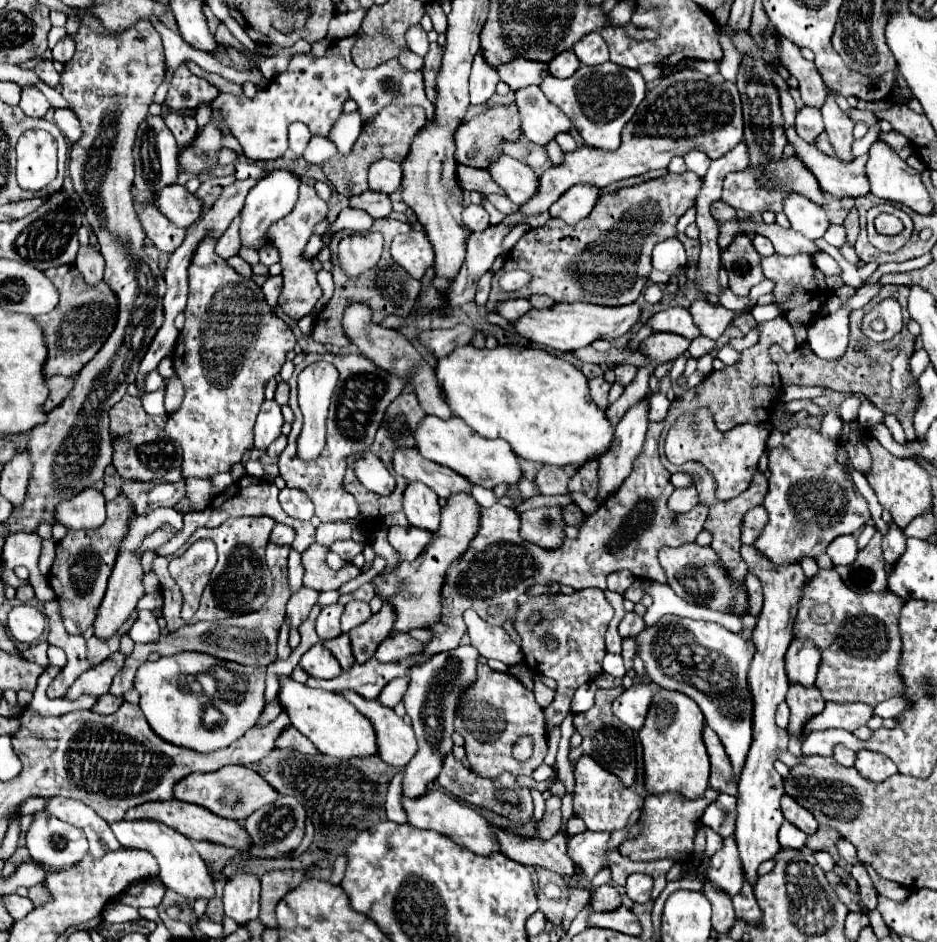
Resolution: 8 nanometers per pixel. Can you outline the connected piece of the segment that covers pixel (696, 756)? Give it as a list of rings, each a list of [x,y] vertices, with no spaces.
[[[667,689],[653,697],[645,725],[639,731],[647,793],[679,793],[687,799],[697,799],[709,787],[709,757],[701,741],[703,723],[703,713],[693,699]]]

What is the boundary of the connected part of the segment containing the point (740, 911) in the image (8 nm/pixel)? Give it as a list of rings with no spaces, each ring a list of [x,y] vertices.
[[[747,881],[743,882],[737,899],[733,899],[733,905],[735,905],[735,915],[741,917],[743,921],[749,921],[755,925],[761,919],[761,911],[757,909],[757,903],[753,897],[753,887]]]

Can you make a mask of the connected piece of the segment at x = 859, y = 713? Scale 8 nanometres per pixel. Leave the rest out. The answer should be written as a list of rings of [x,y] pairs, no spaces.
[[[827,703],[823,713],[809,719],[805,729],[811,731],[825,731],[825,729],[847,729],[855,731],[861,725],[867,725],[867,721],[873,715],[873,707],[865,703],[853,703],[853,705],[833,705]]]

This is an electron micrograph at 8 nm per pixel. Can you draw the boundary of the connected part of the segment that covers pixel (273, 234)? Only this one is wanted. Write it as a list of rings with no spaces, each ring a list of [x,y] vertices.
[[[301,185],[301,193],[299,193],[299,201],[293,207],[293,211],[289,215],[285,215],[283,219],[275,221],[269,231],[267,231],[267,241],[279,251],[279,263],[283,267],[281,277],[283,277],[283,293],[279,297],[279,303],[283,307],[283,313],[287,313],[293,319],[301,319],[305,315],[311,313],[311,309],[315,307],[315,303],[321,297],[321,287],[317,283],[317,273],[313,269],[313,259],[303,257],[303,249],[309,241],[309,237],[313,235],[313,229],[317,223],[321,223],[329,213],[329,205],[319,199],[317,191],[311,185]]]

